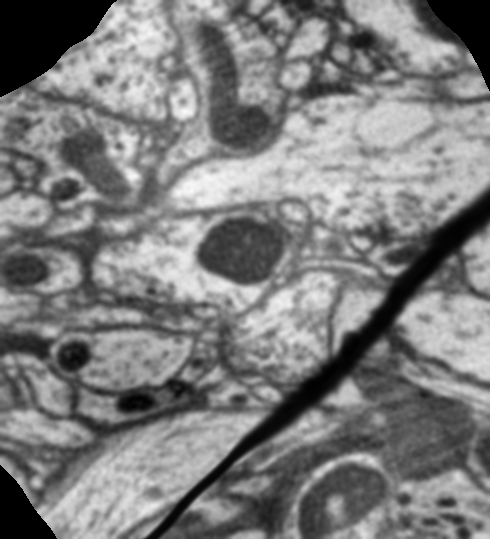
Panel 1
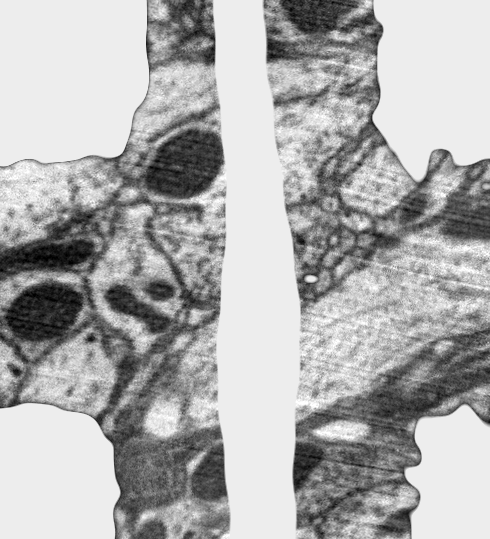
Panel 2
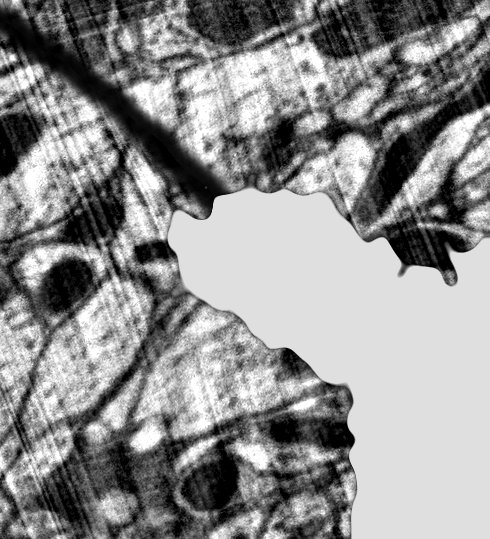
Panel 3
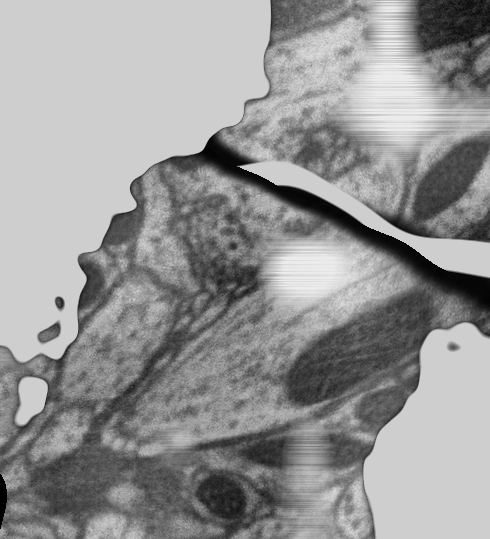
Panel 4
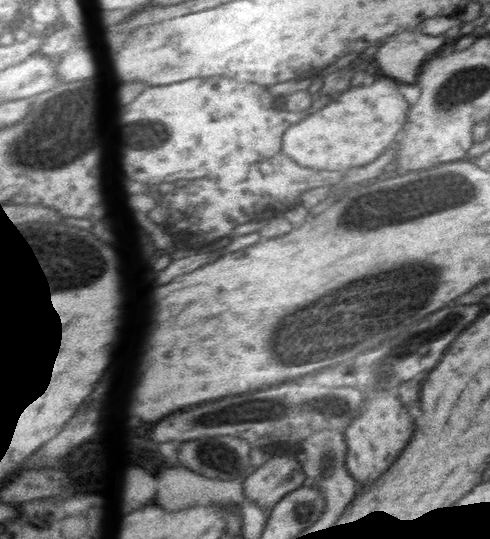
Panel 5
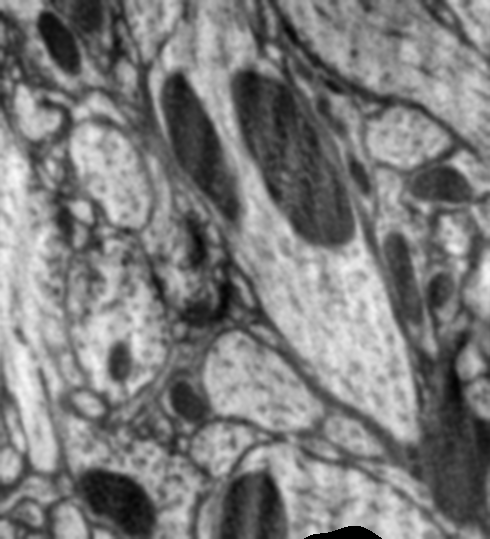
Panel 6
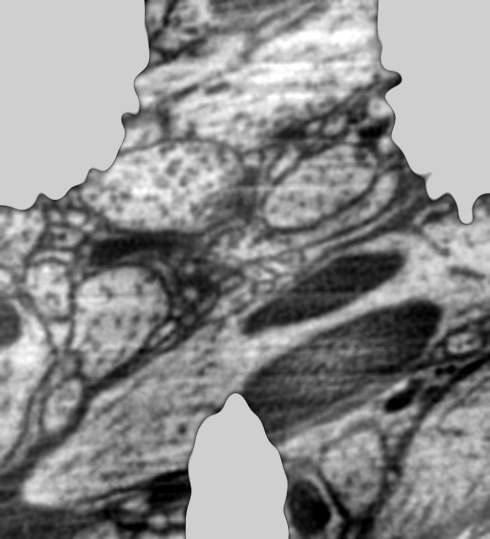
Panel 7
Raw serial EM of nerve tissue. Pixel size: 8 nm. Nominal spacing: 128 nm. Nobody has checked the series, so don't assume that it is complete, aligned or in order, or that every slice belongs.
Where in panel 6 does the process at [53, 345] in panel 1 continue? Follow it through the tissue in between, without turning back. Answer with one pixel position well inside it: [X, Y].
[110, 170]

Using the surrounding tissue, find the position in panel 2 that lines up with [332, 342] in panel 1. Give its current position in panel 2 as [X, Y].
[175, 284]

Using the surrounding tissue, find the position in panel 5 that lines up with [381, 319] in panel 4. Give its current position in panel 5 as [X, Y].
[374, 288]

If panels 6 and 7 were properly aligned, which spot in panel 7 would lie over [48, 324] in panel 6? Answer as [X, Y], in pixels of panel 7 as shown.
[174, 125]

